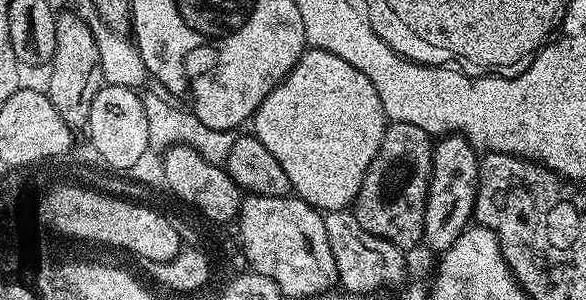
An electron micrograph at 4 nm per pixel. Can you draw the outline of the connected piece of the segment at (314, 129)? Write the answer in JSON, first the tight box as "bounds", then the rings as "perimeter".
{"bounds":[250,47,386,213],"perimeter":[[[308,47],[305,50],[304,54],[300,56],[300,60],[296,63],[296,68],[264,98],[262,105],[250,120],[251,134],[255,135],[258,141],[262,141],[262,145],[266,145],[266,150],[278,160],[278,165],[282,165],[282,169],[286,172],[286,177],[292,186],[295,198],[306,201],[321,213],[342,211],[351,208],[355,204],[358,189],[362,189],[362,181],[366,177],[366,169],[370,169],[370,165],[382,145],[385,126],[386,116],[382,109],[382,101],[378,97],[378,89],[374,89],[370,77],[366,77],[366,73],[354,69],[354,65],[348,64],[342,57],[334,57],[332,51],[323,51],[317,47]]]}

